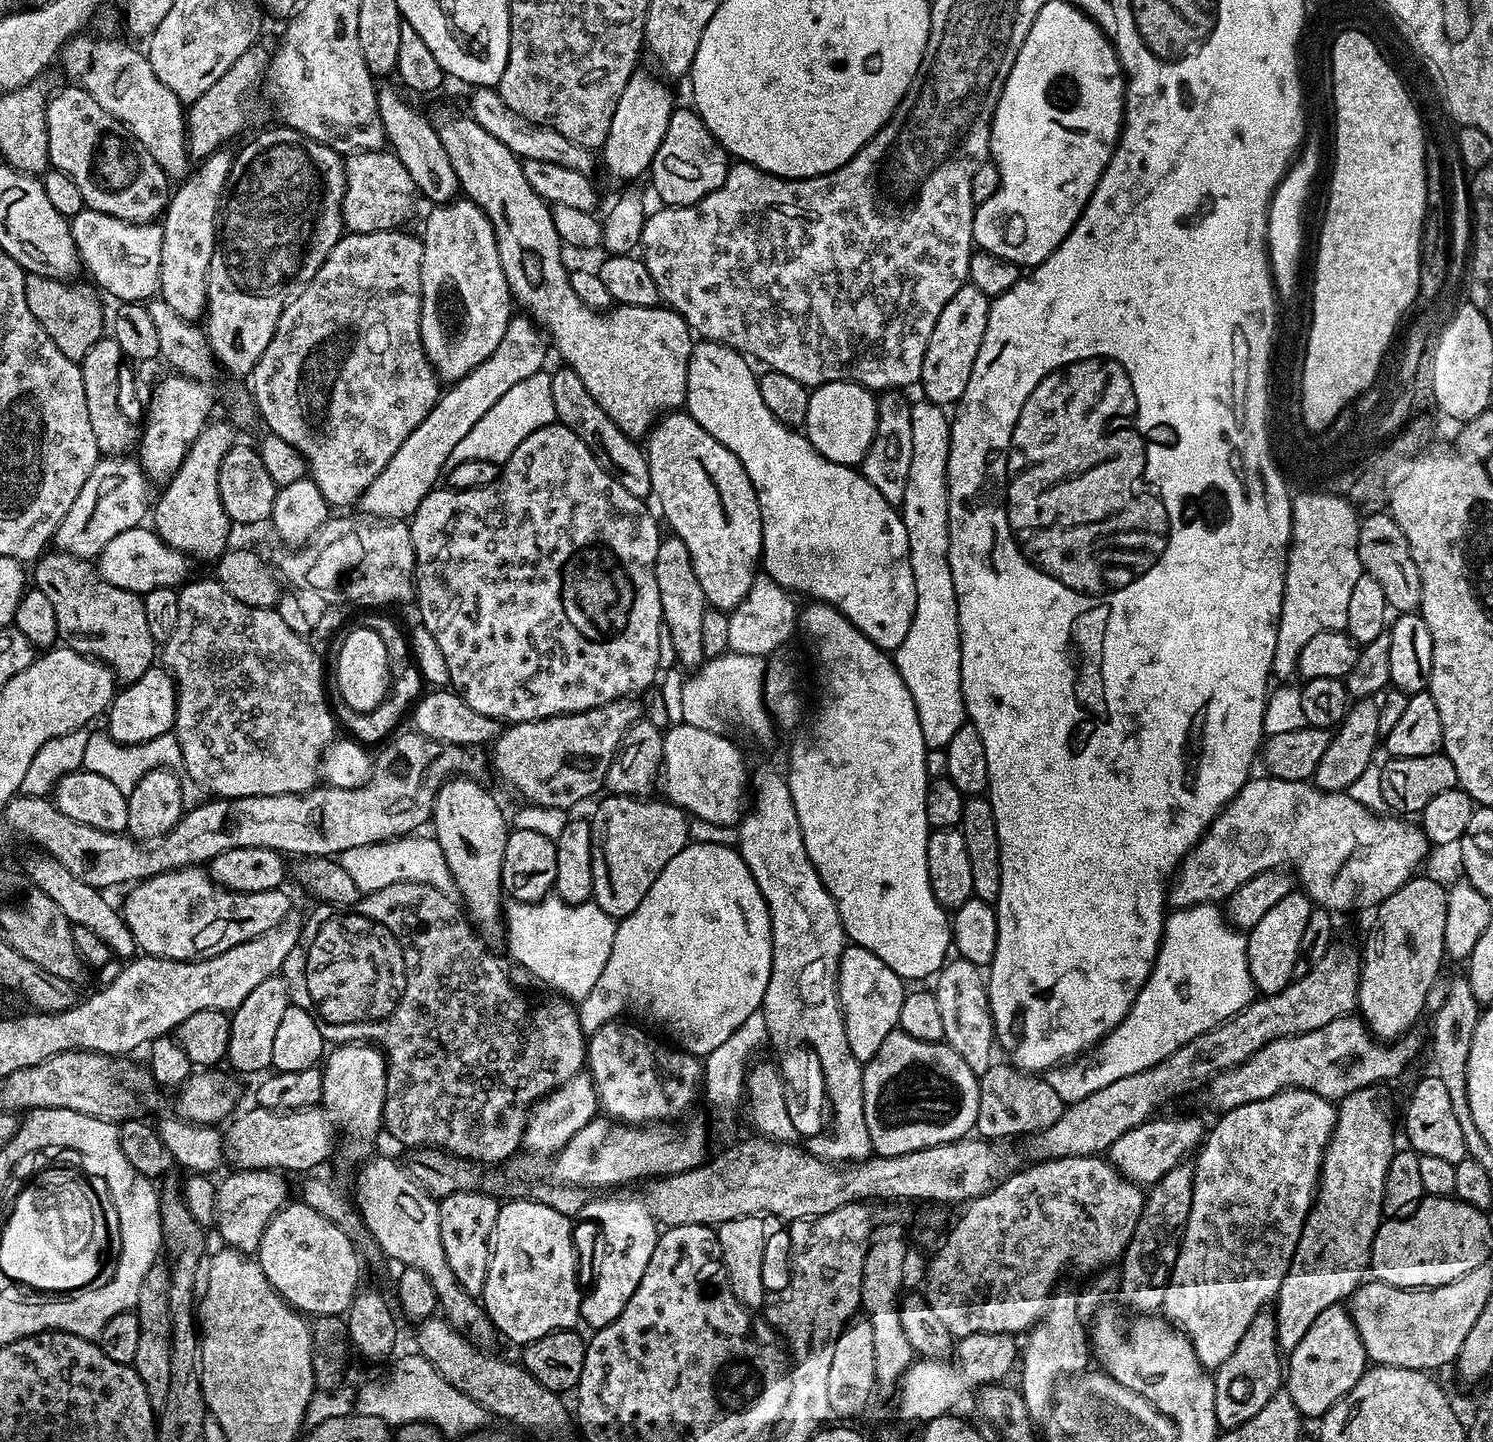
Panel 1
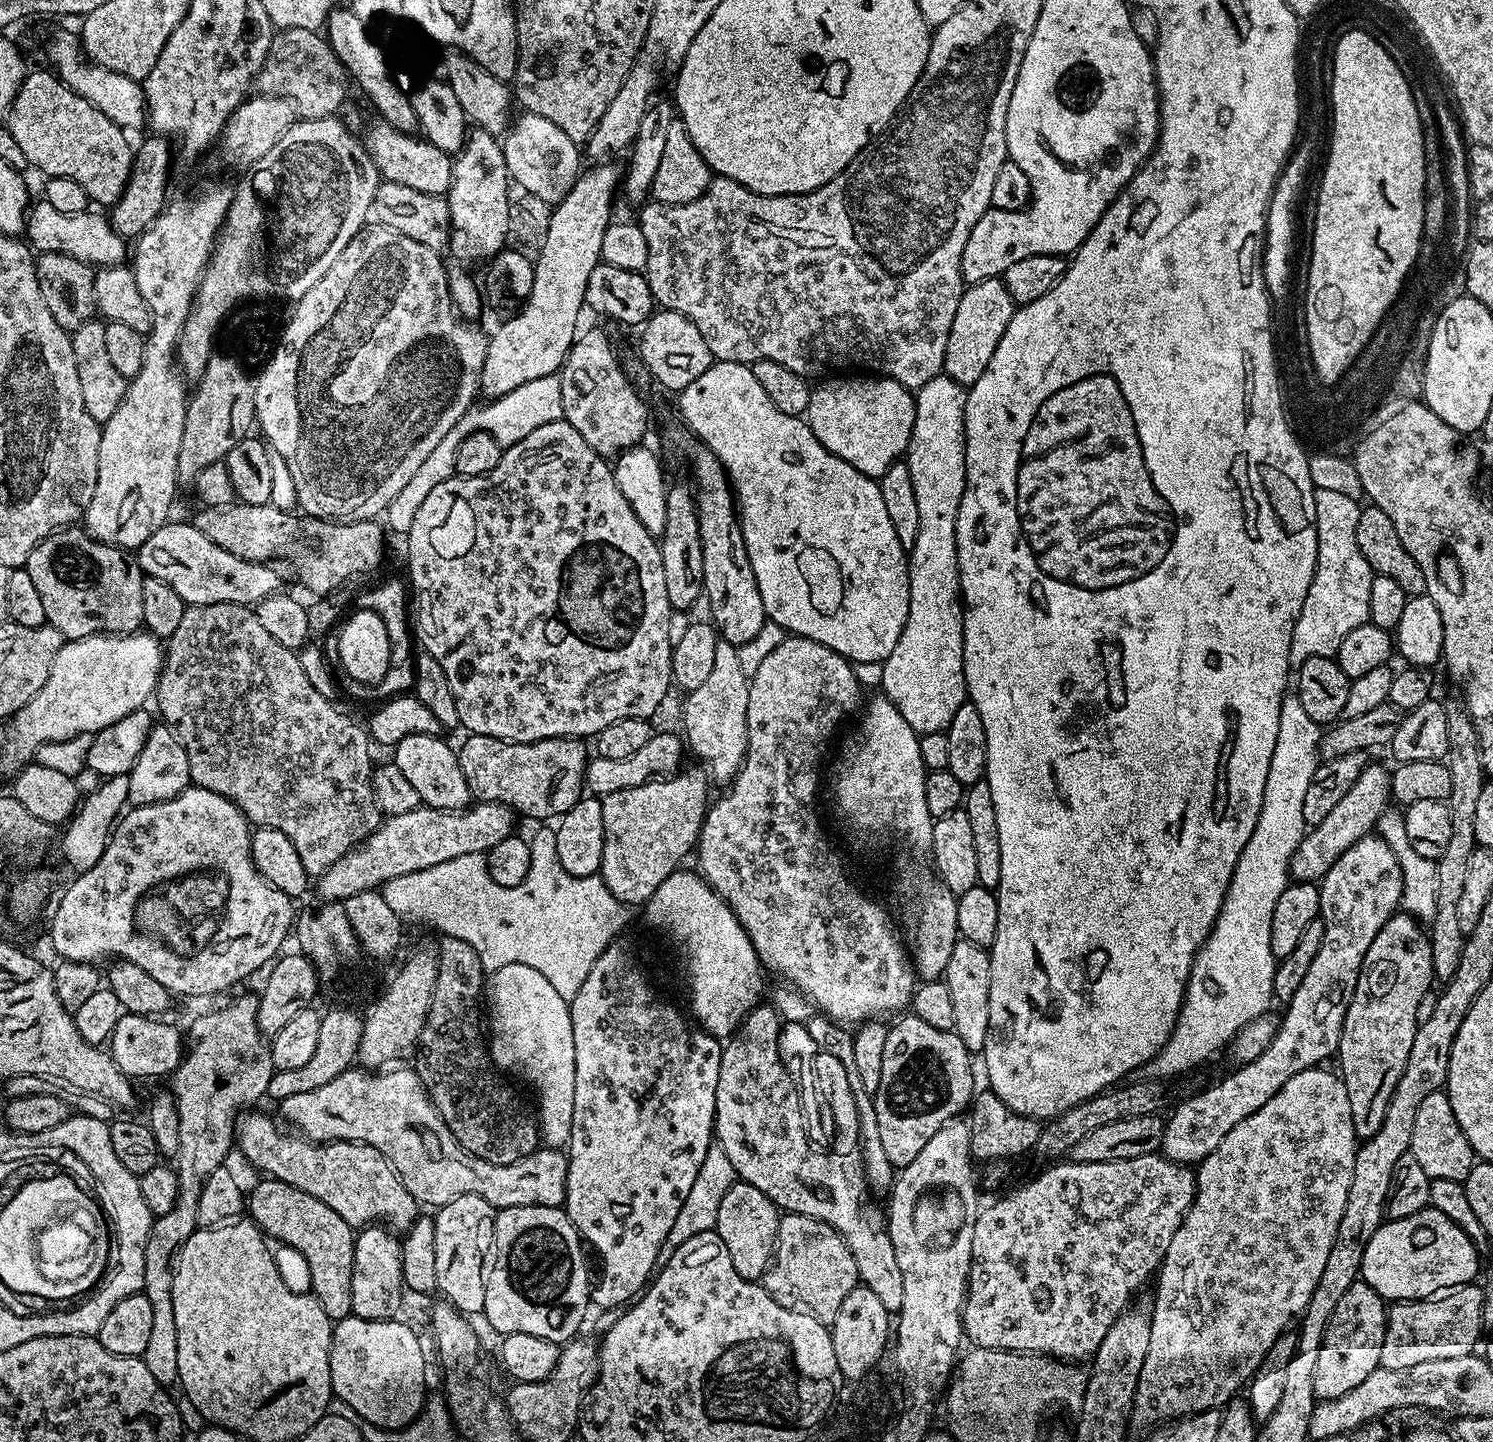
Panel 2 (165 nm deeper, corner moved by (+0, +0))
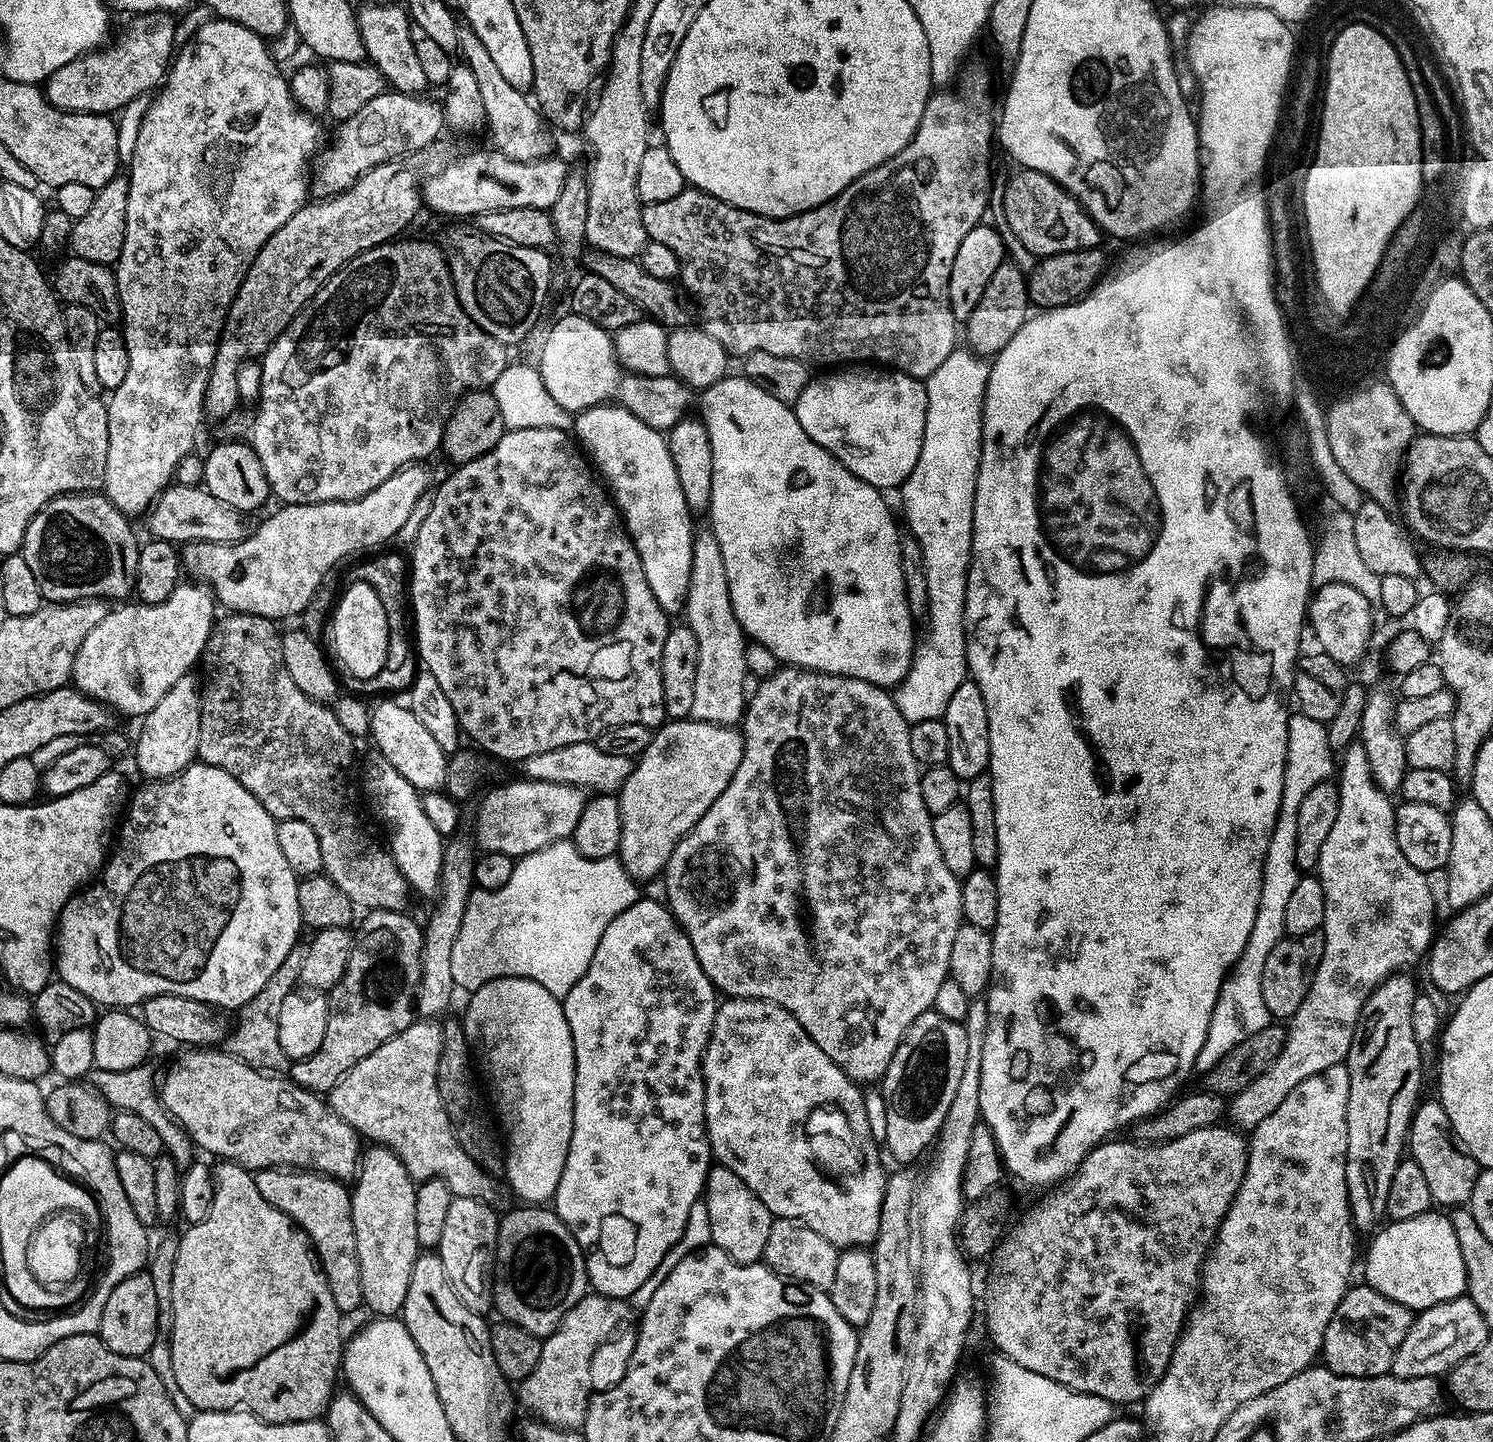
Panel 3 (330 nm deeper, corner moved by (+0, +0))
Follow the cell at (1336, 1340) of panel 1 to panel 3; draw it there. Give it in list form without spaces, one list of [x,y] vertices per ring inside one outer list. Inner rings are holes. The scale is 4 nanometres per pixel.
[[[1367,1286],[1349,1287],[1345,1292],[1338,1310],[1330,1318],[1324,1335],[1322,1364],[1339,1376],[1383,1376],[1393,1367],[1398,1346],[1402,1346],[1402,1338],[1406,1338],[1408,1327],[1414,1319],[1413,1309],[1405,1304],[1393,1306],[1392,1300],[1386,1298],[1378,1290]]]

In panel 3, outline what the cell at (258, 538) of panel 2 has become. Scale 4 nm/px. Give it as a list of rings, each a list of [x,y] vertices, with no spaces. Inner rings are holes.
[[[171,483],[164,492],[157,496],[156,503],[147,513],[148,528],[158,540],[168,540],[171,544],[183,546],[194,542],[214,542],[215,544],[237,544],[247,538],[250,531],[249,517],[226,506],[214,498],[201,485],[186,486]]]

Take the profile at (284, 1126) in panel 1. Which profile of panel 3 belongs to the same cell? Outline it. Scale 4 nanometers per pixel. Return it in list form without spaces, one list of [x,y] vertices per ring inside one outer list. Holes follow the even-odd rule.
[[[432,1018],[417,1019],[394,1038],[382,1042],[382,1046],[374,1050],[374,1054],[366,1054],[366,1058],[362,1058],[362,1062],[351,1068],[332,1087],[331,1092],[327,1093],[326,1103],[334,1110],[334,1114],[342,1118],[342,1122],[346,1122],[365,1141],[388,1148],[396,1154],[413,1180],[441,1180],[448,1184],[453,1197],[474,1198],[484,1204],[495,1205],[500,1196],[500,1188],[496,1185],[497,1177],[479,1168],[474,1158],[470,1158],[470,1154],[462,1150],[440,1097],[436,1075],[443,1045],[443,1027]]]

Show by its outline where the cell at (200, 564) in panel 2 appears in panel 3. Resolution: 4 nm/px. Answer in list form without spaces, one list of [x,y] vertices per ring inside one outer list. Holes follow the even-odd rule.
[[[424,462],[407,464],[398,470],[382,486],[374,486],[370,494],[360,500],[335,500],[317,504],[284,504],[273,516],[268,516],[260,525],[253,527],[248,536],[237,544],[215,544],[214,542],[194,542],[182,548],[182,568],[193,581],[207,586],[213,597],[224,604],[229,613],[265,616],[268,620],[283,621],[283,616],[299,617],[306,602],[318,590],[320,583],[329,575],[328,571],[339,560],[360,552],[363,548],[376,548],[387,540],[395,541],[400,535],[406,518],[414,514],[414,506],[425,499],[424,491],[431,489],[432,472]]]

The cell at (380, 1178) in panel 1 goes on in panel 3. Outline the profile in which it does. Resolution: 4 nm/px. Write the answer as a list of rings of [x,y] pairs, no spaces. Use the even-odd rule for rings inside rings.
[[[204,1046],[199,1050],[188,1050],[185,1056],[180,1056],[176,1060],[176,1065],[165,1074],[164,1080],[159,1081],[158,1091],[160,1093],[160,1101],[164,1103],[164,1108],[168,1111],[169,1116],[184,1129],[185,1134],[190,1137],[193,1145],[197,1149],[205,1148],[212,1156],[220,1156],[221,1161],[231,1162],[248,1169],[249,1172],[255,1174],[262,1168],[286,1168],[289,1170],[307,1170],[309,1172],[320,1172],[324,1176],[334,1176],[341,1182],[348,1182],[355,1177],[358,1171],[358,1165],[362,1155],[361,1137],[346,1122],[342,1122],[342,1118],[338,1114],[334,1114],[334,1110],[329,1108],[327,1103],[317,1093],[306,1090],[302,1086],[298,1086],[287,1075],[284,1074],[265,1074],[258,1068],[251,1068],[249,1064],[232,1055],[227,1050],[221,1052],[212,1046]]]

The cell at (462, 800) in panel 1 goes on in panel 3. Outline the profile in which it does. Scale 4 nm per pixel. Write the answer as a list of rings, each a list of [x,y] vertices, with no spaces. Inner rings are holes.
[[[392,698],[381,700],[384,701],[370,712],[370,740],[376,743],[380,751],[377,753],[383,760],[390,762],[390,766],[394,766],[394,770],[398,770],[398,774],[402,774],[402,778],[406,778],[406,782],[410,782],[417,792],[423,794],[443,789],[449,753],[444,752],[426,726],[414,718],[411,708],[403,703],[395,704]]]

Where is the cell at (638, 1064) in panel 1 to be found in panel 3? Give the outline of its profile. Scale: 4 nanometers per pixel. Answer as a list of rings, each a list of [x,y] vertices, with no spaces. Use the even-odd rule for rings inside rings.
[[[638,898],[606,926],[586,974],[578,978],[570,994],[562,997],[562,1003],[566,1022],[570,1026],[576,1059],[574,1126],[570,1138],[570,1150],[566,1154],[566,1166],[562,1170],[562,1178],[558,1182],[558,1190],[554,1197],[554,1211],[561,1222],[572,1231],[572,1237],[576,1239],[581,1252],[584,1253],[583,1271],[588,1272],[588,1280],[592,1283],[591,1291],[601,1296],[610,1296],[614,1300],[632,1298],[632,1295],[655,1274],[656,1267],[667,1258],[668,1251],[679,1245],[682,1234],[686,1230],[686,1218],[690,1214],[690,1206],[694,1206],[701,1199],[704,1183],[708,1180],[708,1169],[714,1160],[712,1148],[708,1145],[708,1127],[704,1125],[702,1065],[704,1051],[714,1026],[718,993],[710,978],[702,970],[690,938],[684,933],[676,917],[672,915],[667,903],[660,901],[659,904],[656,900]]]

